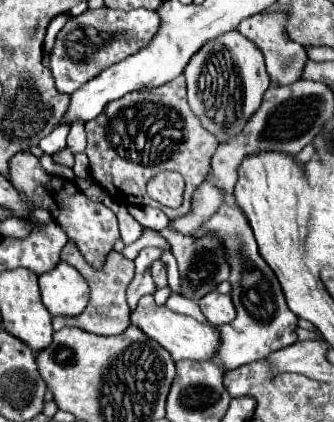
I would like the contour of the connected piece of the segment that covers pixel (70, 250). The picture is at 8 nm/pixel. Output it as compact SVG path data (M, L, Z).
M68 242L62 248L60 258L66 264L74 266L86 278L86 282L90 286L90 302L88 302L86 310L80 316L76 316L76 318L54 318L54 322L52 322L54 330L66 328L66 326L74 326L74 328L82 328L84 332L98 334L98 336L116 336L116 334L122 334L130 326L130 308L126 304L126 286L134 278L134 262L126 260L118 252L110 252L110 256L106 258L106 264L100 270L96 270L96 268L92 268L84 260L80 250L74 246L74 242Z

